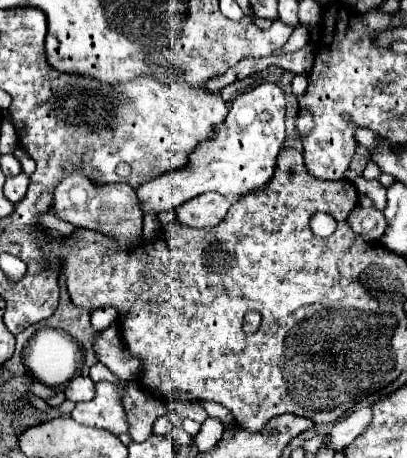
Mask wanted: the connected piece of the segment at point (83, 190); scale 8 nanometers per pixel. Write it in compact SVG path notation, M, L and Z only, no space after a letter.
M72 172L64 178L54 192L54 214L74 226L96 230L108 238L112 238L118 248L136 248L142 240L142 210L136 198L134 188L128 184L108 184L108 186L92 186L86 176L80 172Z

